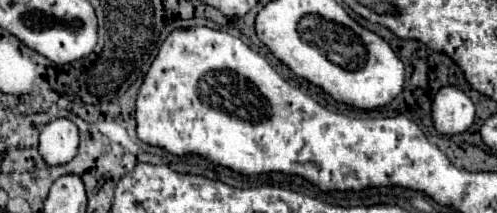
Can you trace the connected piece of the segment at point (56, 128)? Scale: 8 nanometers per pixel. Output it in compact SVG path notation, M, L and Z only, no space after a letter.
M57 118L49 122L39 136L39 152L41 158L49 166L67 164L77 154L79 146L79 130L67 118Z

